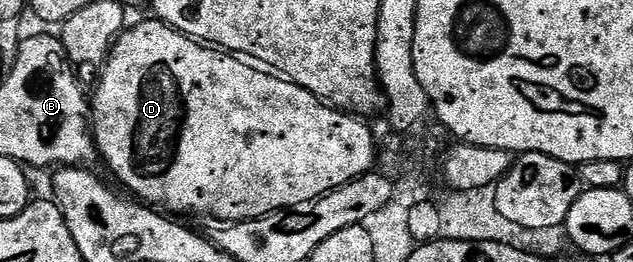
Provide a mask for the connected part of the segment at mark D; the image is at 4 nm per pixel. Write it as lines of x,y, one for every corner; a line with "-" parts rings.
157,18
149,19
135,28
127,27
114,41
109,56
100,69
100,79
93,89
94,96
92,92
92,135
97,155
110,167
111,174
131,192
131,197
147,205
157,206
170,214
207,212
210,216
219,216
220,219
226,220
222,222
259,220
261,216
268,216
282,208
291,208
300,202
308,202
312,198
336,190
365,176
375,167
374,132
366,125
369,123
363,117
342,112
339,108
331,108
329,104
317,100
308,90
296,86
281,75
271,74
245,59
193,40
191,36
178,32

